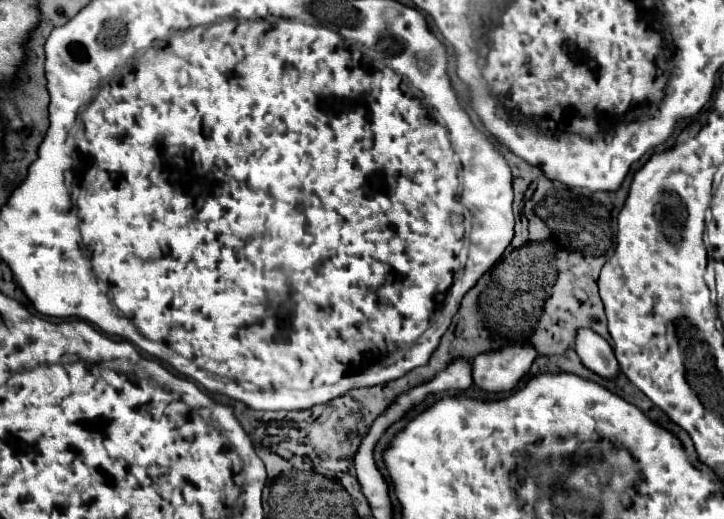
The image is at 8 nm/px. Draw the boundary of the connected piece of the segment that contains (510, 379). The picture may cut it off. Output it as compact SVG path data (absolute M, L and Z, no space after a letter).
M514 345L502 351L482 353L472 363L474 387L486 393L512 391L516 383L528 373L536 351L530 345Z

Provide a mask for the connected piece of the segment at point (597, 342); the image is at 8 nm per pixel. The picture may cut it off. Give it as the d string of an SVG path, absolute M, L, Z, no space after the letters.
M582 329L582 331L578 331L574 349L576 349L582 365L586 365L590 371L600 375L602 379L616 379L620 367L614 357L614 351L606 339L598 337L590 329Z

